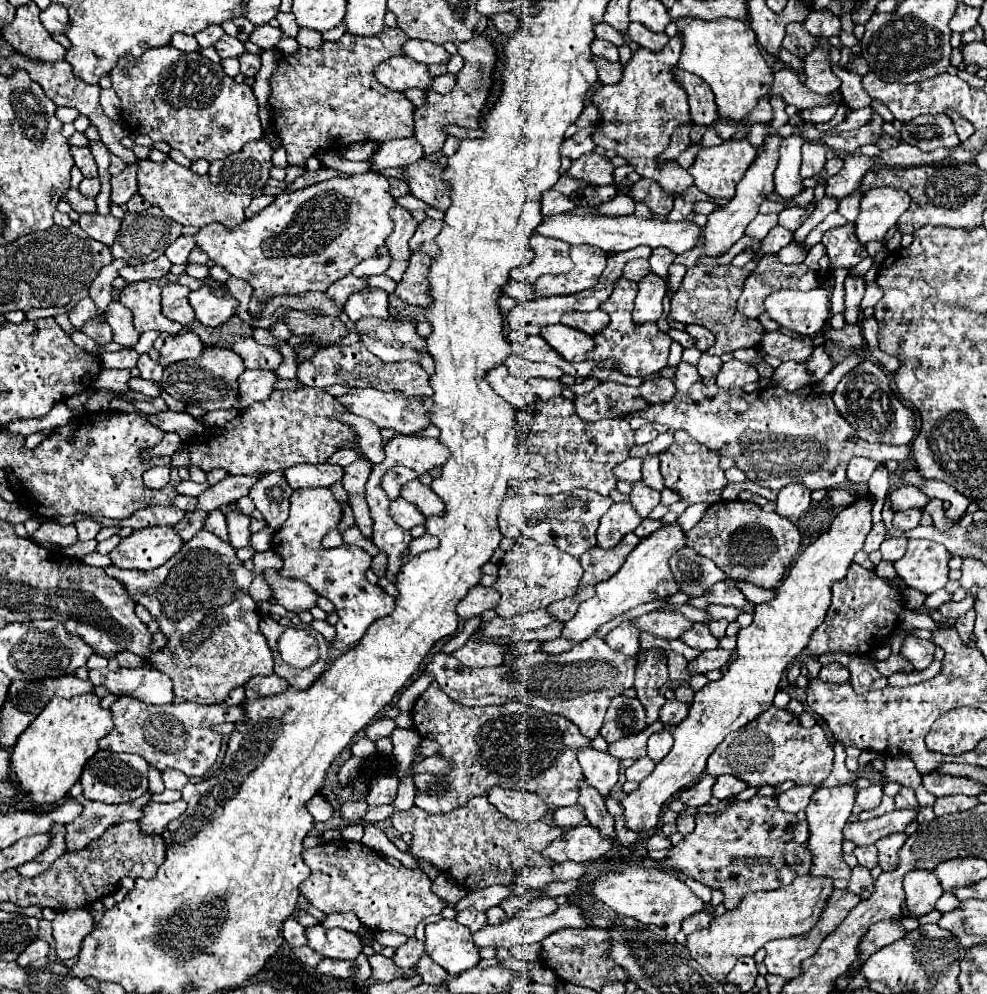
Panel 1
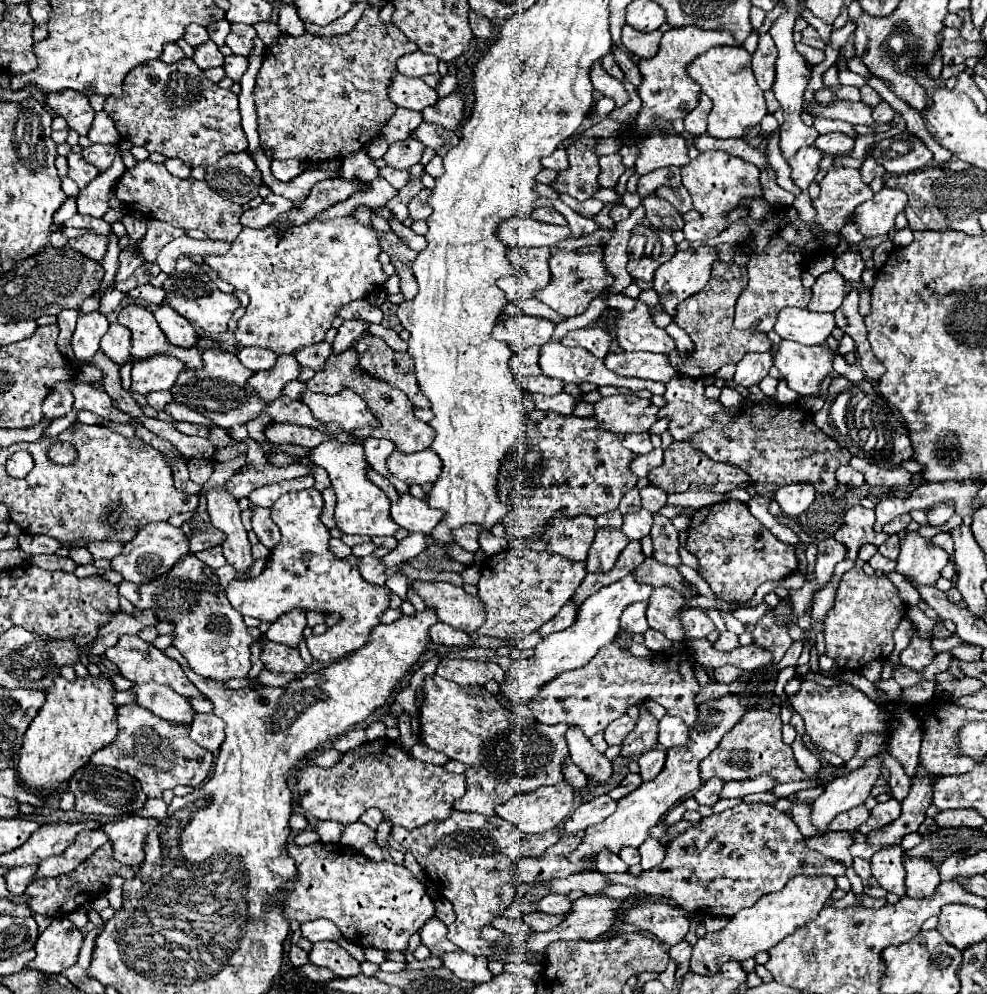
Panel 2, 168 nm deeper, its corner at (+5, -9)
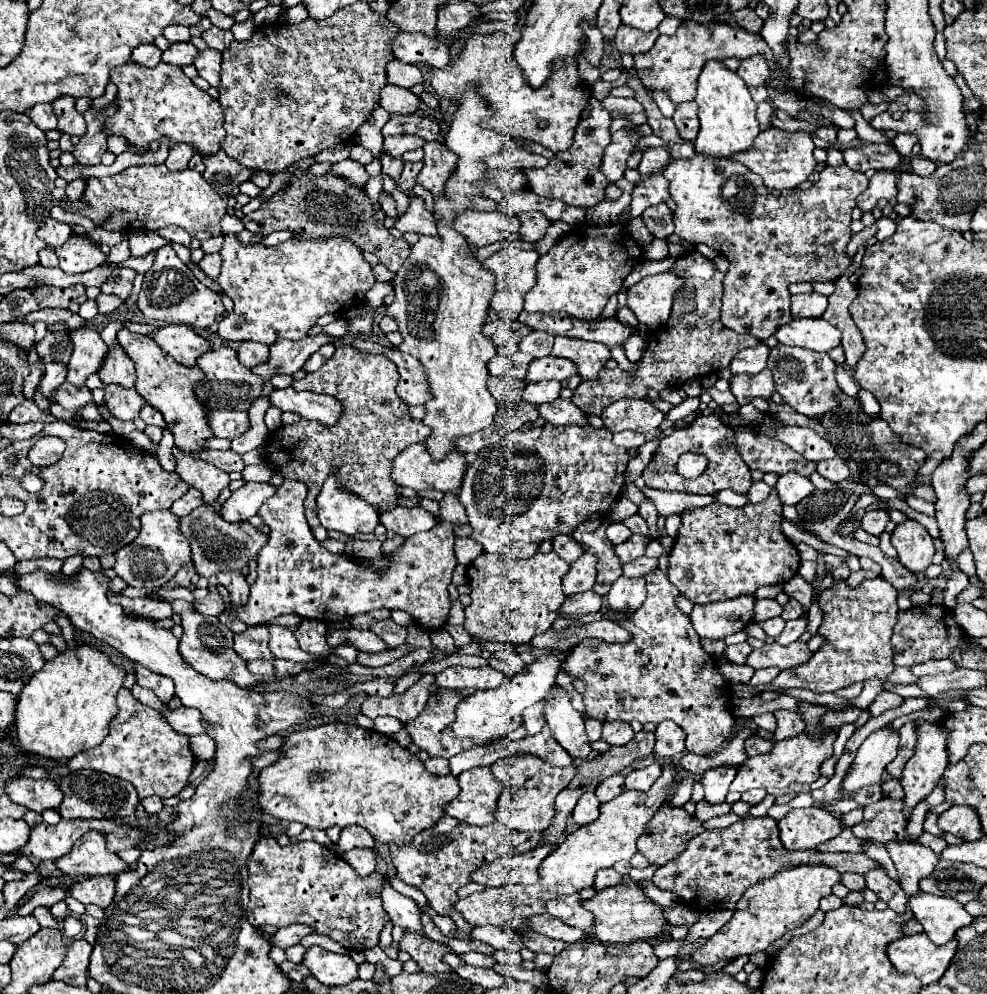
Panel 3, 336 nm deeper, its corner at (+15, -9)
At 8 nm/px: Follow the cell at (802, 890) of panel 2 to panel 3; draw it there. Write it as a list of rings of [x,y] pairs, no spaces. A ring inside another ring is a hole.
[[[796,866],[792,870],[784,870],[772,880],[754,884],[744,892],[738,900],[736,912],[730,922],[726,922],[712,938],[706,940],[700,948],[696,948],[690,956],[690,962],[698,966],[712,966],[722,960],[732,960],[738,956],[750,956],[754,952],[764,952],[772,942],[788,934],[790,930],[802,926],[816,910],[818,902],[832,894],[832,886],[840,882],[840,874],[828,866]]]

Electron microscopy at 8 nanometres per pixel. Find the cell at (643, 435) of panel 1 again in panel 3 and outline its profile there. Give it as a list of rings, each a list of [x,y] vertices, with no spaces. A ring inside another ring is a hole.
[[[620,432],[620,434],[614,434],[612,442],[616,446],[622,446],[622,448],[628,448],[630,450],[630,448],[642,446],[646,442],[646,438],[642,434],[638,434],[638,432]]]

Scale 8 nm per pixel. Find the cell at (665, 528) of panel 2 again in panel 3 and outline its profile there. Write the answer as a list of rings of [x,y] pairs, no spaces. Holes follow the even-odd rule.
[[[634,514],[634,516],[630,516],[630,518],[626,518],[624,520],[624,524],[634,532],[634,534],[640,534],[640,536],[650,536],[650,526],[648,526],[648,522],[644,520],[644,518],[640,518],[638,514]]]

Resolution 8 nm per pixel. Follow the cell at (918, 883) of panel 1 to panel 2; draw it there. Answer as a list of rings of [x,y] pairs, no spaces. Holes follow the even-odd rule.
[[[902,856],[904,868],[906,868],[906,894],[910,898],[926,898],[932,896],[936,886],[940,884],[938,866],[930,864],[926,858],[912,858]]]

